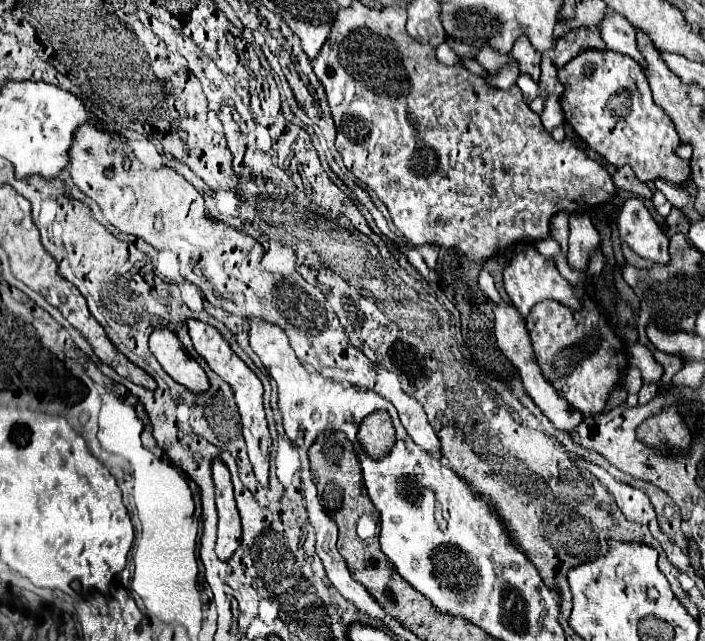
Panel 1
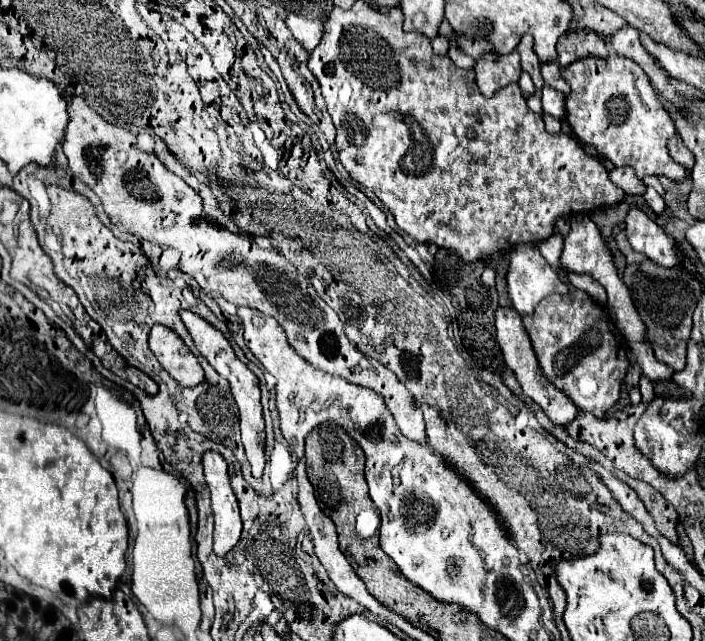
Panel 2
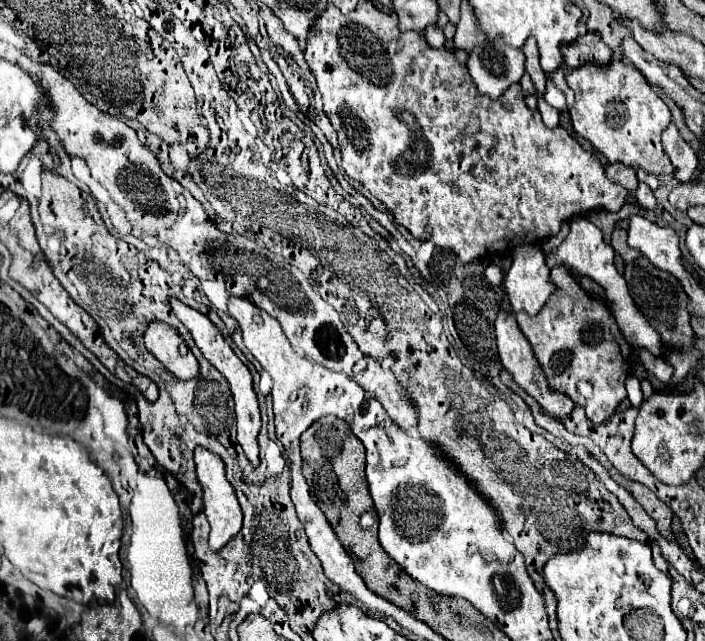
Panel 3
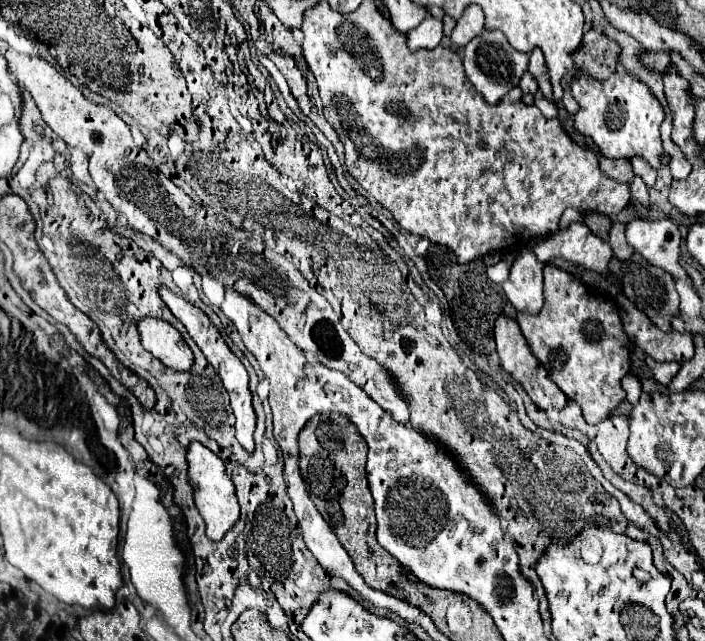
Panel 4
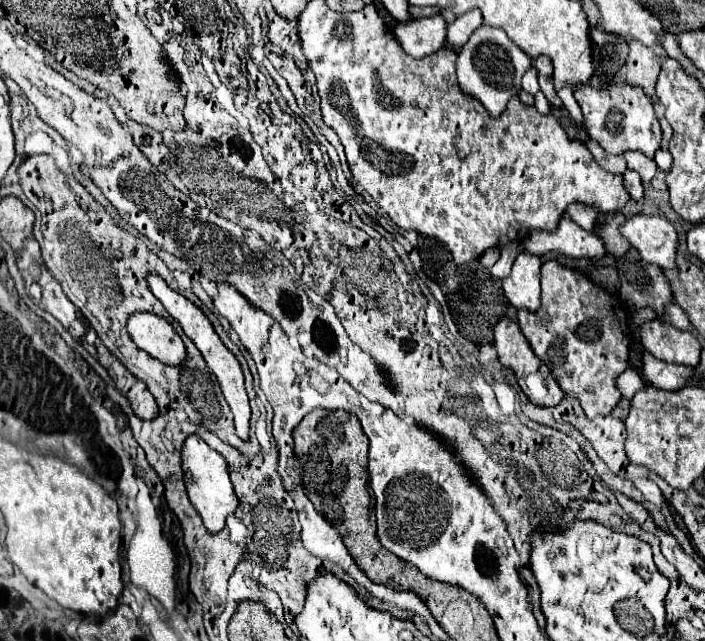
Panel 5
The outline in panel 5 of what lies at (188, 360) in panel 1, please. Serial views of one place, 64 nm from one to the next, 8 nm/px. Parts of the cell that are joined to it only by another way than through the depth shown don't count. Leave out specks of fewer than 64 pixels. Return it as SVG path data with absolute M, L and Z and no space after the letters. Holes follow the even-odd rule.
M136 312L128 320L128 332L136 346L152 358L168 366L182 366L186 362L186 346L168 320L156 314Z

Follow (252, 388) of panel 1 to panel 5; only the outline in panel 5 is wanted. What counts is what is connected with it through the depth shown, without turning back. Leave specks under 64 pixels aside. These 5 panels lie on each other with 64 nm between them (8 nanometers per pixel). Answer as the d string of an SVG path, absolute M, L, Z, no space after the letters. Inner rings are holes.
M148 276L148 282L150 282L152 294L164 304L164 308L170 312L170 316L182 326L184 334L200 348L200 352L202 352L208 368L212 368L212 372L216 374L216 378L220 382L220 388L224 392L224 398L226 398L226 402L228 402L228 406L230 406L230 410L234 414L234 426L236 426L238 438L244 440L244 442L248 442L248 438L250 438L250 416L252 416L252 412L250 412L250 402L248 402L248 394L246 394L246 388L244 388L244 372L240 368L240 362L224 346L224 342L216 334L214 326L210 324L210 320L204 316L204 312L196 304L192 304L186 296L174 292L160 276Z

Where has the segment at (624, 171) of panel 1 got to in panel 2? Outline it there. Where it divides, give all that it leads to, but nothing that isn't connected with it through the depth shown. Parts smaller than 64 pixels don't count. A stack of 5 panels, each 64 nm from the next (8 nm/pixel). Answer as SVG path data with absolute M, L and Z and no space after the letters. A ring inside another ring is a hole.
M630 166L614 168L614 170L610 172L610 180L612 180L618 188L622 188L626 194L632 194L632 196L636 196L636 194L642 196L642 194L646 192L646 184L636 178L636 174L634 174L634 170L632 170Z

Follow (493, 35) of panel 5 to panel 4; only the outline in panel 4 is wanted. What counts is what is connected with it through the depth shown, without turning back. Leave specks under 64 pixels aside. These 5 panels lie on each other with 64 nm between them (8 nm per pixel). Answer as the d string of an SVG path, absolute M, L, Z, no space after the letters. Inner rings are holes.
M484 32L484 36L474 38L466 48L464 48L464 70L468 80L474 84L474 88L492 104L496 104L512 86L518 86L522 74L528 68L528 54L514 50L508 40L504 38L502 32Z

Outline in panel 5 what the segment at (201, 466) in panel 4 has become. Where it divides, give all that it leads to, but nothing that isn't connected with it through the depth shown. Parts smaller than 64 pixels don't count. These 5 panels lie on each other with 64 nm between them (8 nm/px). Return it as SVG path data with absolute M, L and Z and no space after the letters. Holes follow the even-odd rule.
M190 436L184 442L182 468L184 468L184 480L186 480L190 502L194 504L198 514L202 516L208 534L222 532L228 516L234 514L238 508L238 498L234 494L234 486L232 486L228 470L226 470L226 460L216 450L208 448L208 444L202 438Z

